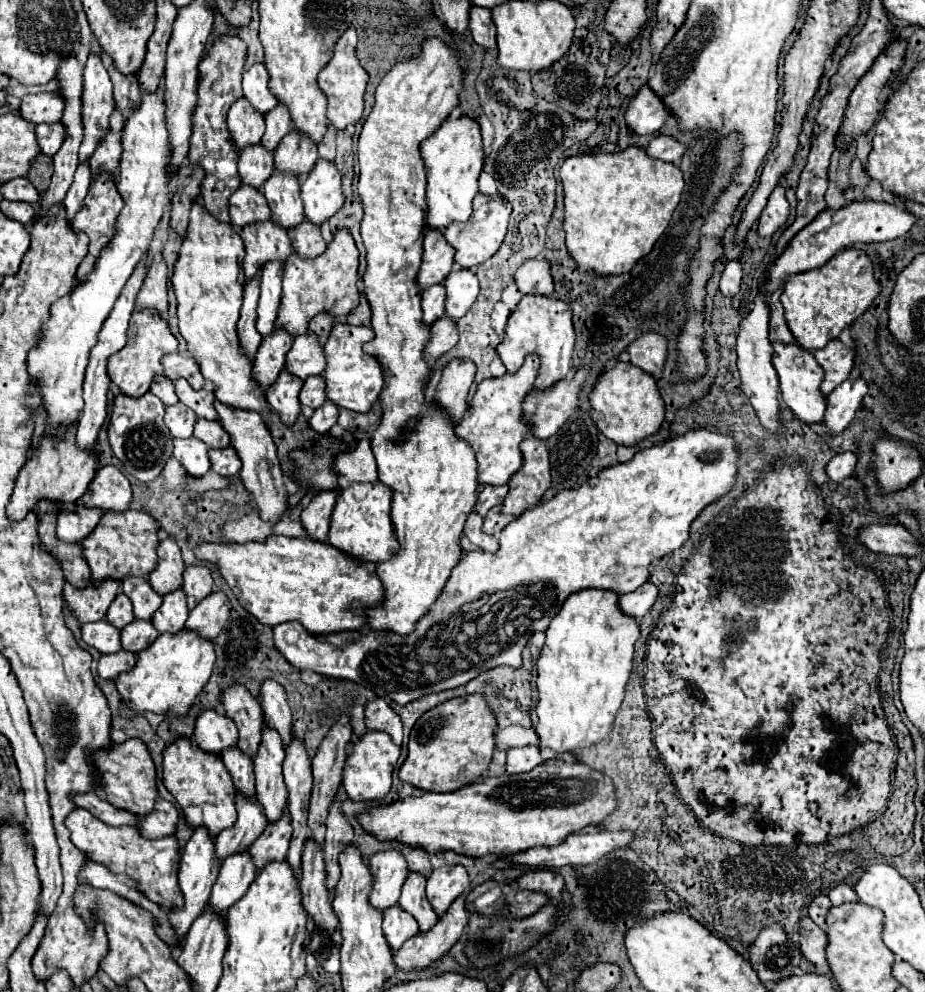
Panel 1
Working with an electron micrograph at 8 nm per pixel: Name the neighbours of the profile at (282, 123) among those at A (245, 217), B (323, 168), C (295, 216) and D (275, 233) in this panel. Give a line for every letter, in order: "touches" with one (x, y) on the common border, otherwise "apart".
A: apart
B: apart
C: apart
D: apart

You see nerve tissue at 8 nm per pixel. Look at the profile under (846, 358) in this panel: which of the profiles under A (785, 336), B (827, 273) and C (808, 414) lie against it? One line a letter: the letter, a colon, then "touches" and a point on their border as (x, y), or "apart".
A: apart
B: touches (825, 345)
C: touches (822, 371)

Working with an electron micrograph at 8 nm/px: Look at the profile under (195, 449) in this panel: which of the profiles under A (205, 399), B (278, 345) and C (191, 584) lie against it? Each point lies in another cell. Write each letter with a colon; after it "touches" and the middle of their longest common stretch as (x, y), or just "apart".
A: apart
B: apart
C: apart

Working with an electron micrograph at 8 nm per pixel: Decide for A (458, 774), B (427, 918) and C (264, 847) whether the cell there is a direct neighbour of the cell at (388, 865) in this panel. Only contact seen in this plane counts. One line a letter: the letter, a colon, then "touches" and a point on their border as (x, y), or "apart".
A: apart
B: touches (402, 887)
C: apart

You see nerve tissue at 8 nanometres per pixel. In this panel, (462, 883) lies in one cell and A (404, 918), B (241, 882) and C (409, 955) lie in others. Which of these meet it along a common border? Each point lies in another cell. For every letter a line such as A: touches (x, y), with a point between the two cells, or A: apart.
A: apart
B: apart
C: touches (452, 902)

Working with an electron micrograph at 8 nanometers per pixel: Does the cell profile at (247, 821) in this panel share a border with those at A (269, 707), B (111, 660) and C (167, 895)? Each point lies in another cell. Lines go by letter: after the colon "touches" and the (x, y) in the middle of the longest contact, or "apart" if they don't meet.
A: apart
B: apart
C: apart

